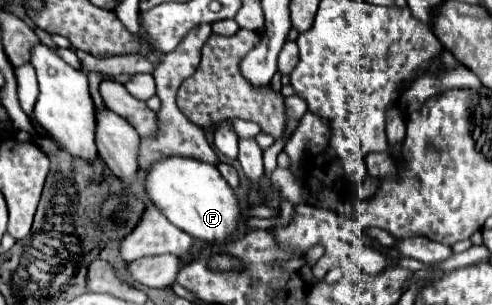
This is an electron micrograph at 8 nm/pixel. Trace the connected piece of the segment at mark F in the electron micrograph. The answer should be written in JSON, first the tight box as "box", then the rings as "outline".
{"box":[145,157,239,243],"outline":[[[165,157],[147,169],[145,191],[151,203],[179,229],[205,243],[225,243],[239,221],[239,205],[233,189],[223,181],[215,165],[191,157]]]}

